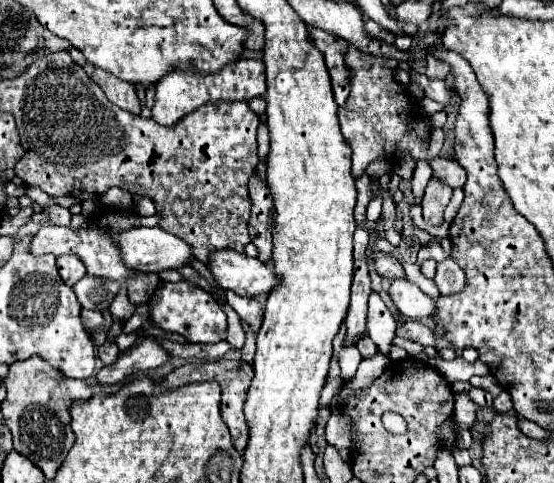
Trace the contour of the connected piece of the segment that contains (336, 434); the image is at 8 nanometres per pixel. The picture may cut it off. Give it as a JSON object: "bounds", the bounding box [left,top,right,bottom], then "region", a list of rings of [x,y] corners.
{"bounds":[327,414,353,448],"region":[[[331,414],[327,422],[327,442],[335,448],[351,448],[353,438],[353,420],[345,414]]]}

